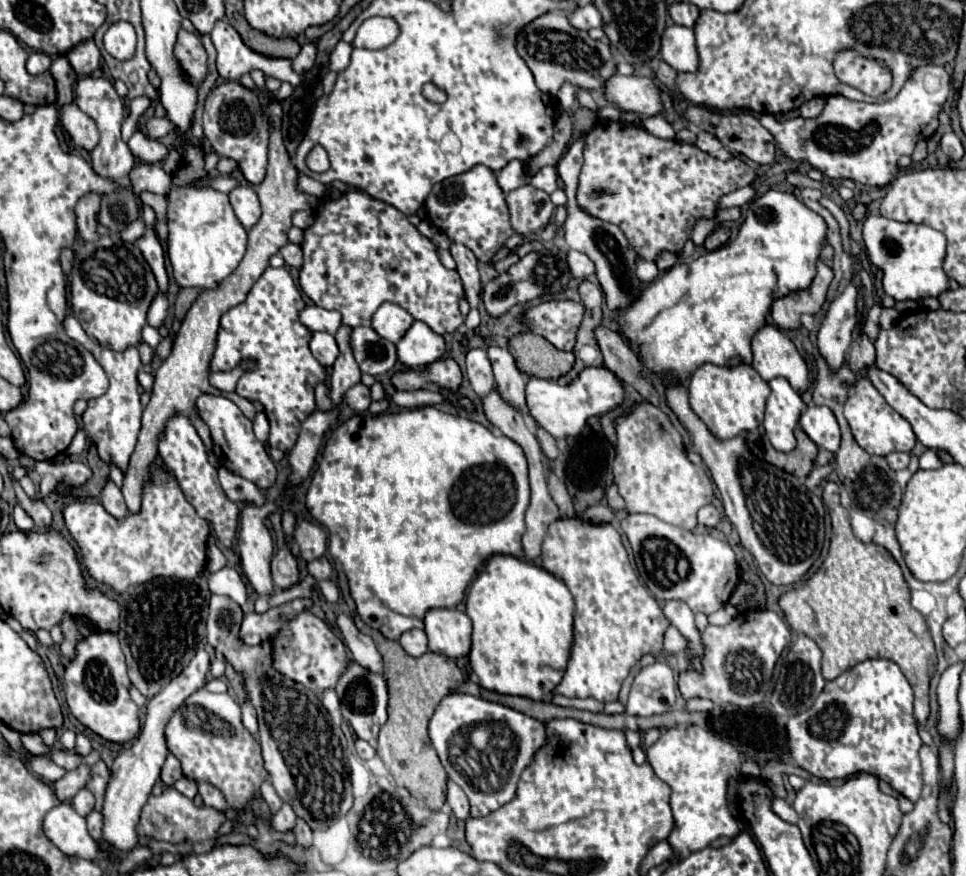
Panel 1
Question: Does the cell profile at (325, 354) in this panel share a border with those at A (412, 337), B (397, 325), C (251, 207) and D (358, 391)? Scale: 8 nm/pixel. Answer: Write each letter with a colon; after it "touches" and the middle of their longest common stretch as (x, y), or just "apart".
A: apart
B: apart
C: apart
D: apart

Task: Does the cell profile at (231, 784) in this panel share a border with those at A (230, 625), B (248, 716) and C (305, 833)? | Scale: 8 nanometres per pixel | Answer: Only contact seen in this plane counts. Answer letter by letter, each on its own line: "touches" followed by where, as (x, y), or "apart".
A: touches (262, 758)
B: touches (243, 724)
C: apart

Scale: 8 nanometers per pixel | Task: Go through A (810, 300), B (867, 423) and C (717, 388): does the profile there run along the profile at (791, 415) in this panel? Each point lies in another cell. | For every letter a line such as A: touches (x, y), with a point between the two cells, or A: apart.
A: apart
B: apart
C: touches (765, 403)

